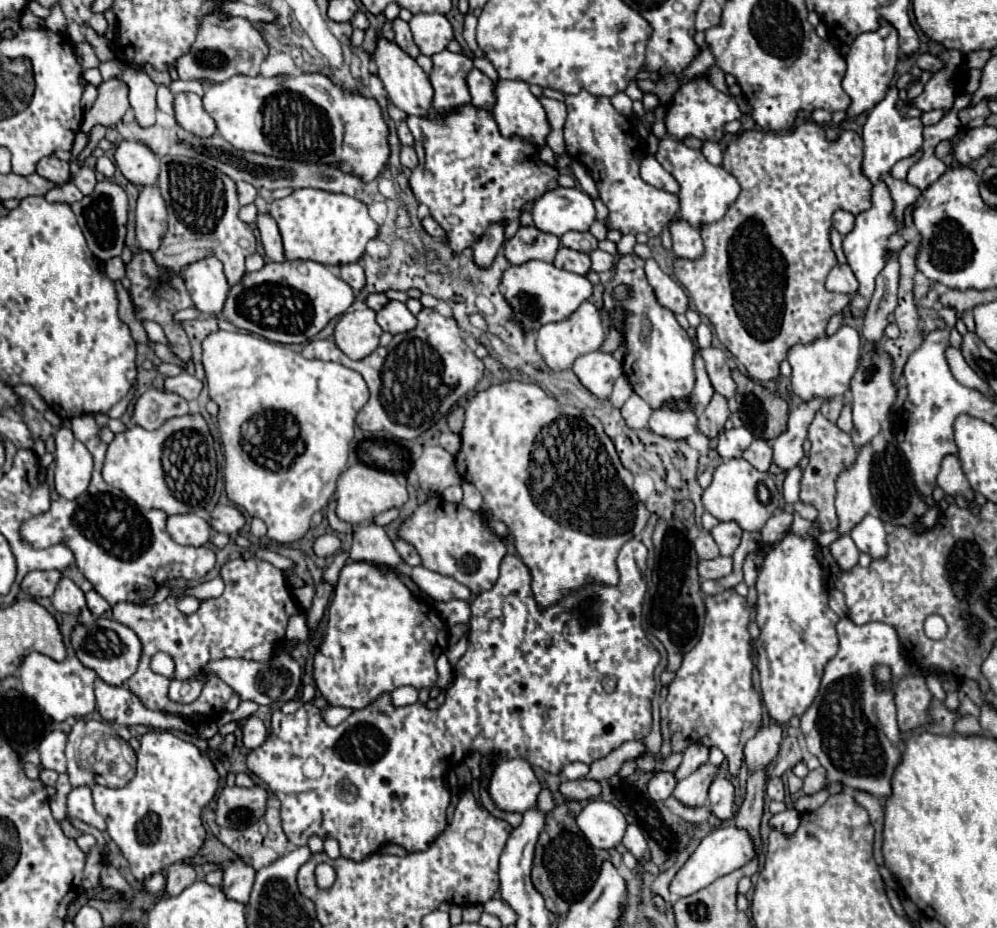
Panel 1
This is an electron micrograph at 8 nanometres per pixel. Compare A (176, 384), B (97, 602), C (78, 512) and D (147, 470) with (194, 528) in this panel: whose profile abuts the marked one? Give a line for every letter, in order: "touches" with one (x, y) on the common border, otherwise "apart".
A: apart
B: apart
C: touches (178, 542)
D: touches (184, 513)

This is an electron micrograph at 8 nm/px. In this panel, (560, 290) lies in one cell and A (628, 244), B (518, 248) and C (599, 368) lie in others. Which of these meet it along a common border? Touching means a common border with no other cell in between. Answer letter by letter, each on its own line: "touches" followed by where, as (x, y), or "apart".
A: apart
B: touches (531, 260)
C: apart

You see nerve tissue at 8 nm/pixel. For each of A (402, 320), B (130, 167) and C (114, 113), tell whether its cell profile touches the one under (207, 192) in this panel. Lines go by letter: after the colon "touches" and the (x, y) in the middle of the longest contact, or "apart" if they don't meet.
A: apart
B: touches (159, 171)
C: apart

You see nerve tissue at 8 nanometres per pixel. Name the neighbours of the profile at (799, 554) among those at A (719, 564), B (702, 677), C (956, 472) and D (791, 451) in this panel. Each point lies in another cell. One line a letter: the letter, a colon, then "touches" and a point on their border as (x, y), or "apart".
A: apart
B: touches (751, 653)
C: apart
D: apart

